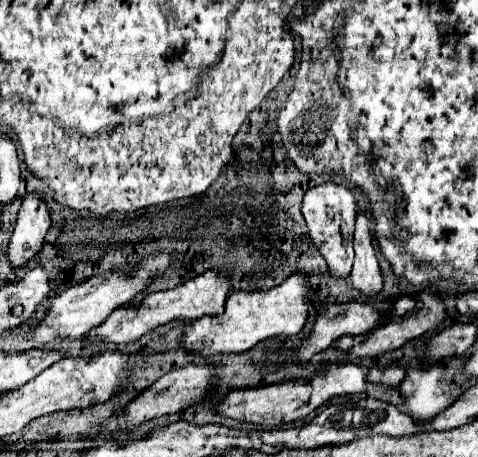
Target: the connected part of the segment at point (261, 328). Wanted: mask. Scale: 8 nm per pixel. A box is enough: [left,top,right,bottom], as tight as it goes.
[184,271,312,355]

